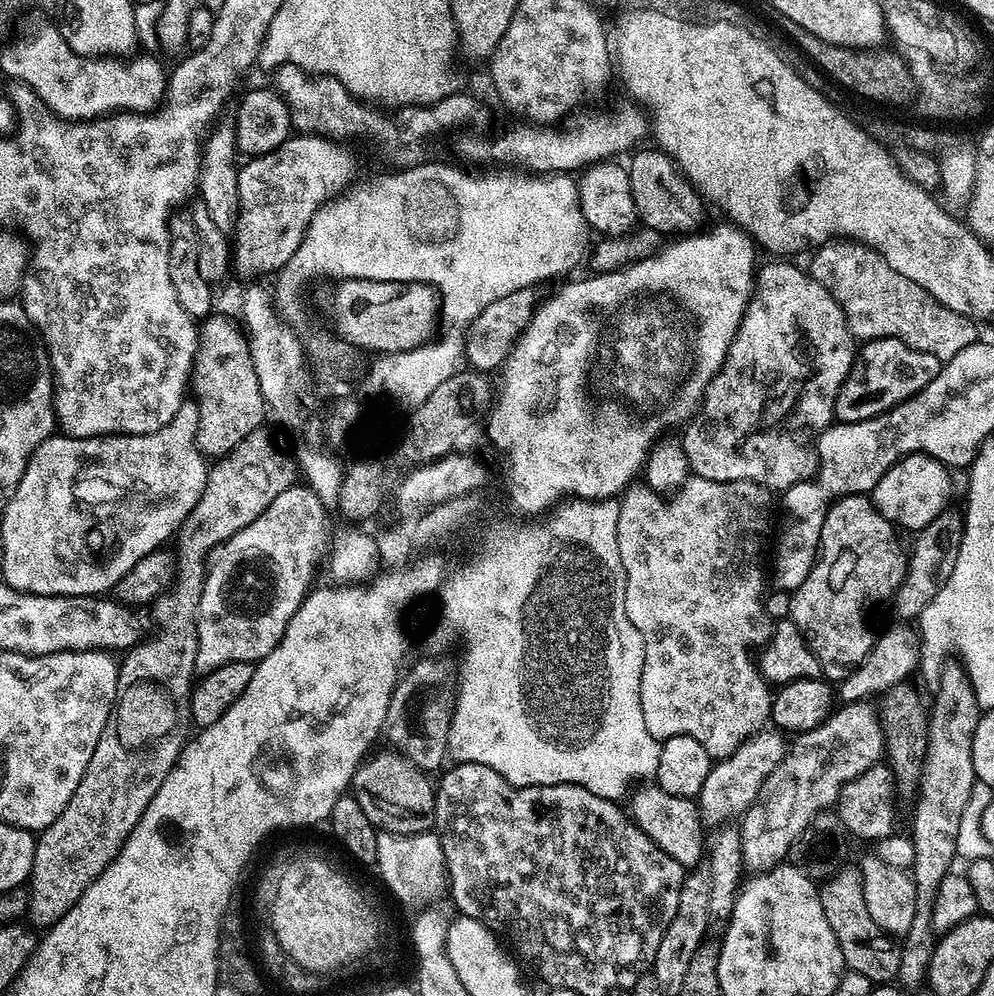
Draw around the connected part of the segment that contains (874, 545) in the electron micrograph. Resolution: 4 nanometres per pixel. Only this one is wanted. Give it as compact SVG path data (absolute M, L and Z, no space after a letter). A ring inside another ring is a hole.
M867 495L841 496L828 505L816 564L806 580L791 593L790 613L792 623L798 626L821 665L863 665L867 661L874 643L874 633L868 625L868 607L883 596L892 598L908 568L905 549L904 552L900 549L900 540L896 535L897 529L876 509Z

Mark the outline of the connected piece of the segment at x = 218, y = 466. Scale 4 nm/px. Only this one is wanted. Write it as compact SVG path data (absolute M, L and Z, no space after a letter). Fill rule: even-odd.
M261 426L251 431L238 446L209 467L202 496L188 516L200 512L200 536L212 536L208 540L211 548L244 529L278 494L295 483L298 470L293 457L281 452L266 429Z

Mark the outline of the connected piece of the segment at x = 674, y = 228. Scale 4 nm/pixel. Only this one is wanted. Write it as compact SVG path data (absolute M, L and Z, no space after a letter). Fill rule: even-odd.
M655 147L643 148L633 151L632 161L627 161L626 164L639 223L641 225L644 223L646 227L653 228L656 232L695 233L704 220L705 201L678 173L676 165L664 152Z

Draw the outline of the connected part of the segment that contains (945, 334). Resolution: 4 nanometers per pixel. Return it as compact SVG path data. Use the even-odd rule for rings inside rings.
M825 242L815 249L812 261L806 264L808 275L815 280L838 302L844 311L844 321L848 324L848 331L853 337L861 341L876 340L880 336L889 336L895 340L906 342L914 350L929 352L938 357L941 362L950 359L958 350L970 344L977 343L976 328L971 319L959 316L944 304L939 304L918 282L910 282L898 270L891 268L887 262L865 244L855 242Z

